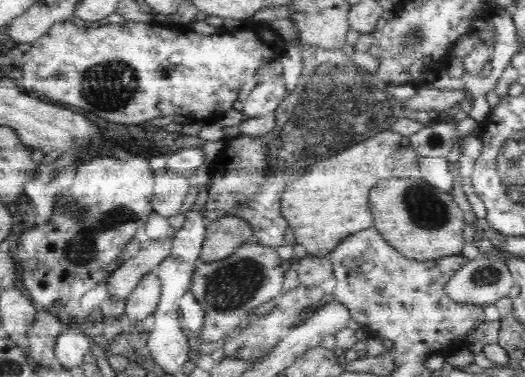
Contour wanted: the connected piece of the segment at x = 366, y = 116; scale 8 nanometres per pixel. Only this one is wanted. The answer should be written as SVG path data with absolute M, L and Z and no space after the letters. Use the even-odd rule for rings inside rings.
M310 45L301 47L304 68L295 90L289 93L274 111L276 127L270 133L258 137L241 134L227 139L225 153L212 160L208 169L212 184L208 189L208 199L204 206L206 225L220 221L228 215L241 217L252 226L253 242L273 248L286 244L283 235L289 225L281 215L281 195L287 185L302 175L300 171L308 169L310 165L322 159L334 157L336 153L354 143L367 141L378 136L378 133L390 130L394 122L406 115L402 104L392 96L392 89L385 88L375 73L367 72L354 64L342 49L322 49Z

